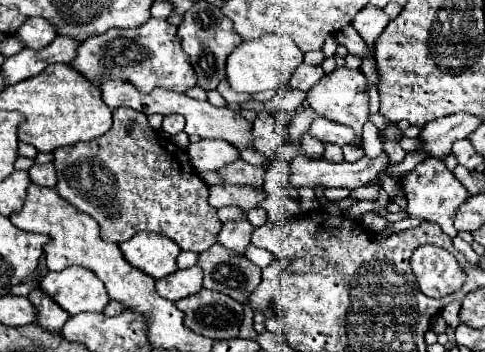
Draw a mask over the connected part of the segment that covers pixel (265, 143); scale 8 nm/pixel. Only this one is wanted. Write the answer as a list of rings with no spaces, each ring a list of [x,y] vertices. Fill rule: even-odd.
[[[259,112],[253,122],[253,130],[255,130],[255,148],[261,154],[265,154],[267,158],[271,158],[267,162],[267,164],[271,164],[275,158],[275,152],[283,146],[283,136],[277,132],[275,114],[273,112]]]

